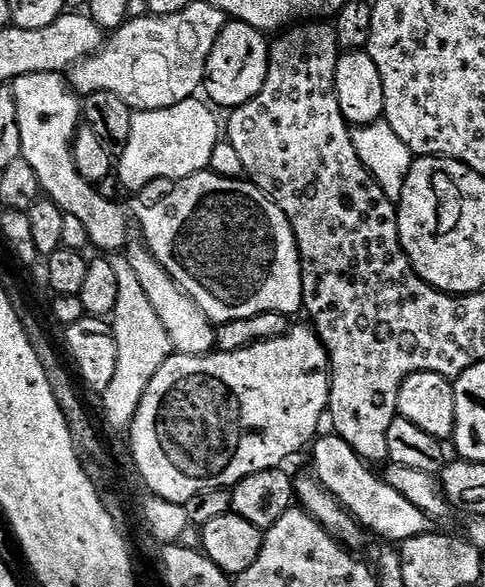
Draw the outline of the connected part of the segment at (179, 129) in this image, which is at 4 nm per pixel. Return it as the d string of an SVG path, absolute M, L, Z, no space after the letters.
M190 99L183 103L175 103L175 107L167 107L159 111L134 112L131 139L120 150L119 164L115 169L116 176L121 176L121 181L127 188L145 189L152 181L176 183L209 169L211 155L215 151L217 142L223 137L223 125L222 122L221 125L217 122L216 115L212 113L214 110L204 100L203 102L197 100Z

